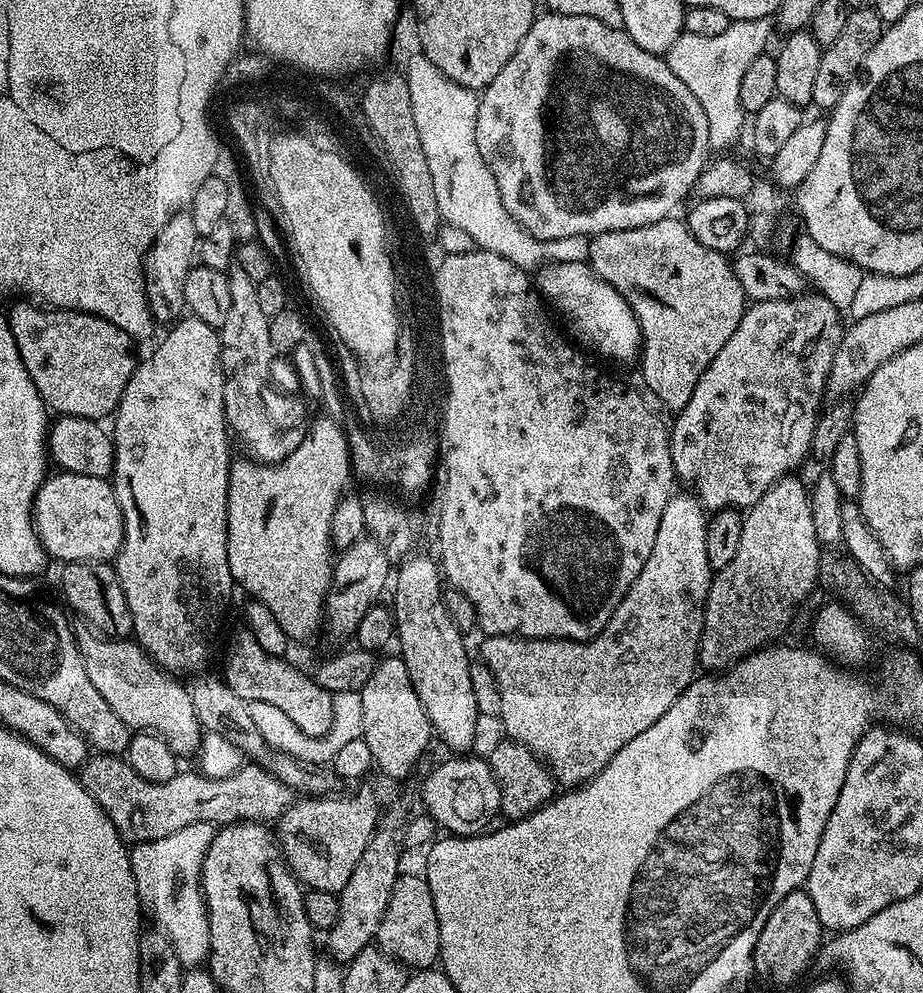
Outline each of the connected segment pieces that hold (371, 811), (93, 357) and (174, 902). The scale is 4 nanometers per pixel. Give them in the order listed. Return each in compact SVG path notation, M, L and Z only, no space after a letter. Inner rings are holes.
M360 788L356 796L340 795L297 799L278 819L280 850L288 867L301 885L317 892L340 893L378 827L376 796L370 789Z
M36 302L13 304L16 305L6 312L8 325L14 334L14 342L18 342L18 354L22 354L22 362L26 362L26 374L30 374L45 405L60 416L77 416L99 421L103 421L104 416L111 417L119 406L126 390L126 382L130 382L138 363L138 356L132 353L132 337L118 330L118 326L106 322L100 316L91 316L89 312L61 310L41 306Z
M198 822L190 826L182 826L182 830L174 830L174 834L166 834L166 838L154 838L150 842L137 844L130 852L134 882L138 886L143 911L147 915L149 912L153 922L156 923L153 925L167 934L181 964L188 970L203 965L208 959L210 926L208 925L208 907L204 905L204 893L200 891L200 871L202 862L206 858L206 850L210 850L213 835L213 825Z

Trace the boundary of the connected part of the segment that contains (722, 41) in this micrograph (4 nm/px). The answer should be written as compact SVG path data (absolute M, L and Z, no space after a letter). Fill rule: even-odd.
M771 19L733 20L726 31L714 38L701 38L699 34L681 32L679 38L670 46L666 59L670 70L678 74L679 80L686 85L686 90L698 98L698 106L702 106L702 114L706 114L708 123L708 147L728 148L746 128L746 113L740 101L742 78L754 58L765 55L768 39L774 32Z

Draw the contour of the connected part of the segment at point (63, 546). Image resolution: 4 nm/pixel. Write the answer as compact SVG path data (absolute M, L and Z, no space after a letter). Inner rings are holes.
M57 471L56 476L49 475L36 491L36 500L32 504L32 522L36 525L36 533L40 535L40 541L45 553L52 556L59 562L108 562L120 553L120 547L124 541L124 519L122 510L116 501L116 491L113 490L111 483L105 478L90 478L86 474L74 474L73 472Z

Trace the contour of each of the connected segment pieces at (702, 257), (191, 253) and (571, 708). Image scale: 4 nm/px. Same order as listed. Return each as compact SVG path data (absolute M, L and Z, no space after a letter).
M676 219L659 220L630 230L600 232L591 237L587 259L592 271L614 286L614 290L626 298L630 310L634 310L642 341L638 371L644 376L644 388L658 394L661 405L669 408L672 414L680 412L686 402L690 402L690 394L694 394L698 378L702 378L706 366L714 362L718 350L730 342L730 334L738 330L738 322L742 322L746 307L742 282L738 282L734 274L732 260L723 252L702 246L687 223Z
M181 210L172 215L166 226L162 226L158 238L144 255L144 289L148 308L152 311L153 321L157 325L168 326L181 319L185 311L186 274L190 274L190 270L197 263L201 239L198 230L194 230L191 211Z
M673 494L668 499L666 510L662 510L662 522L658 522L654 550L650 550L650 558L646 566L642 566L642 574L638 574L631 590L625 594L624 600L614 610L610 623L592 640L526 640L519 636L484 636L481 639L479 659L486 666L490 666L502 690L502 710L498 720L499 723L504 723L503 735L509 740L517 740L518 743L525 744L527 748L535 752L543 760L544 765L552 771L557 785L579 786L587 784L596 777L608 765L610 758L614 758L614 754L618 754L618 750L626 746L626 742L634 742L634 738L638 738L642 730L650 730L650 726L654 726L654 722L658 722L658 718L662 718L662 714L666 714L666 710L670 710L670 706L678 702L680 695L691 686L697 675L700 639L704 633L704 603L708 601L708 591L712 585L714 573L706 558L706 530L709 517L706 515L704 505L696 499L695 495L687 495Z

